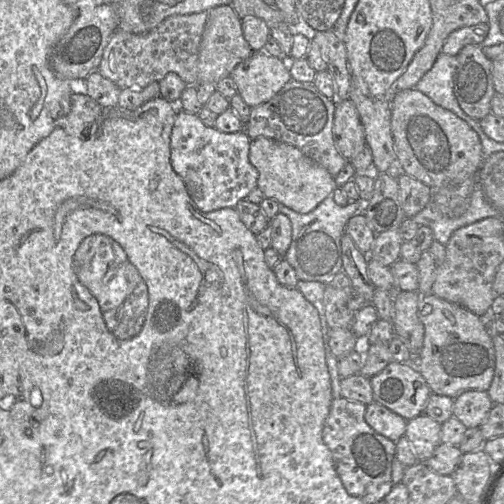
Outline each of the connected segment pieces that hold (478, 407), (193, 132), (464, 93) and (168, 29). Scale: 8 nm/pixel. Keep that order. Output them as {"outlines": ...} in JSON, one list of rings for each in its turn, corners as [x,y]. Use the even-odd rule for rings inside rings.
{"outlines":[[[[466,391],[454,399],[453,416],[466,428],[479,427],[493,405],[487,391]]],[[[178,108],[170,136],[170,159],[196,208],[211,212],[234,207],[258,185],[258,170],[249,161],[250,141],[245,130],[223,133],[203,124],[197,114]]],[[[468,44],[457,55],[458,65],[454,74],[454,93],[463,111],[475,120],[482,120],[491,113],[491,100],[495,94],[492,79],[493,61],[489,59],[485,53],[482,45]]],[[[208,11],[172,15],[142,34],[116,29],[103,51],[97,71],[120,89],[143,88],[151,82],[159,82],[172,72],[187,86],[198,85],[199,48],[207,15]]]]}

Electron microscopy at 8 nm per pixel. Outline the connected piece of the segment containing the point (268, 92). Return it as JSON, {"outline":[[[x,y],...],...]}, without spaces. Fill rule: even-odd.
{"outline":[[[264,51],[252,52],[233,69],[230,77],[238,94],[251,108],[269,101],[292,79],[288,60]]]}

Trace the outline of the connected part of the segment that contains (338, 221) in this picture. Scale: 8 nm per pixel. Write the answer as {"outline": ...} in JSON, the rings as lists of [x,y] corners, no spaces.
{"outline":[[[332,192],[315,209],[305,214],[298,213],[279,203],[279,212],[285,214],[292,225],[291,243],[282,257],[294,268],[299,278],[296,288],[318,311],[333,399],[342,397],[340,386],[342,378],[338,372],[338,359],[333,355],[329,346],[329,327],[323,304],[325,284],[329,283],[337,273],[343,270],[341,237],[346,232],[348,220],[364,212],[364,202],[367,201],[359,199],[350,201],[346,206],[340,206],[334,201]]]}

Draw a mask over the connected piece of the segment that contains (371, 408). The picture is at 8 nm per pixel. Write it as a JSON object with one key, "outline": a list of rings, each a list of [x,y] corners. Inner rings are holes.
{"outline":[[[377,402],[367,405],[365,420],[377,433],[391,441],[396,442],[405,435],[407,420]]]}

